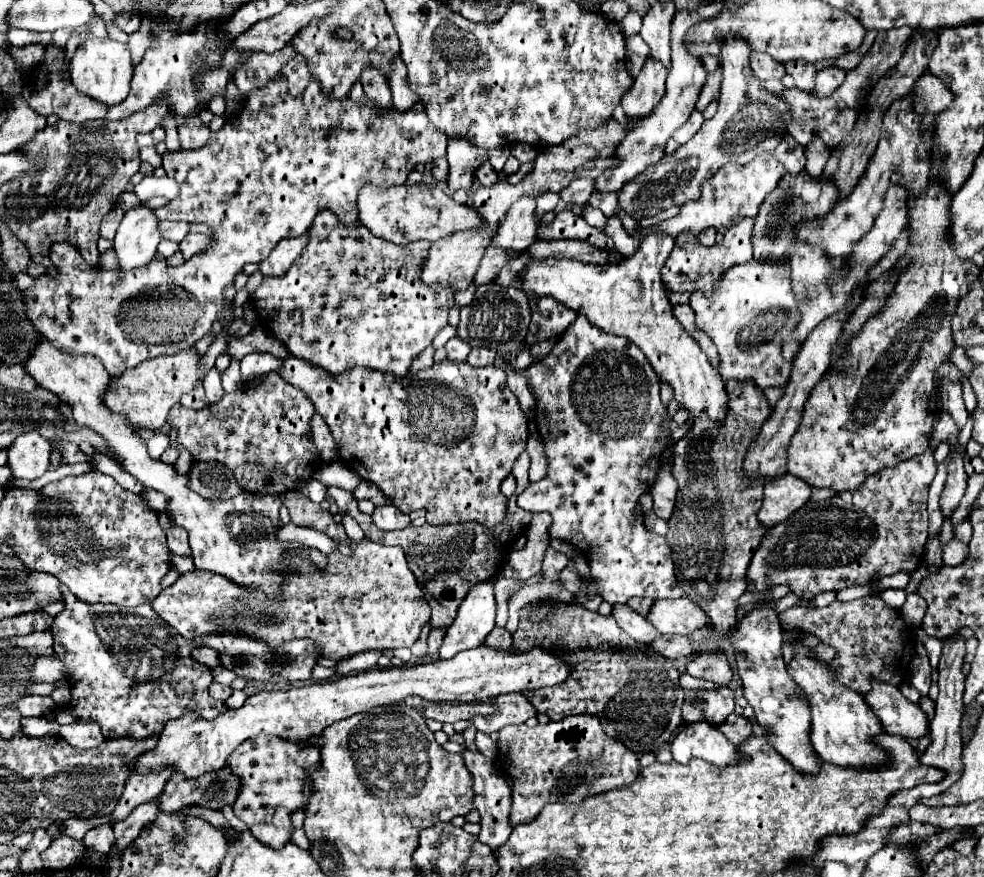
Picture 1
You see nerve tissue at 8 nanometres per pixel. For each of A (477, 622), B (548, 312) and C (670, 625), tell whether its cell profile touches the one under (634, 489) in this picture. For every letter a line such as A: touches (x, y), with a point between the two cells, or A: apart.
A: apart
B: touches (567, 327)
C: touches (669, 598)

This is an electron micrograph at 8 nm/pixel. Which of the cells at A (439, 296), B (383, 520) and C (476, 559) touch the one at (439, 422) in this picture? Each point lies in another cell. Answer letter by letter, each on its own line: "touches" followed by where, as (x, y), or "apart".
A: touches (339, 371)
B: touches (399, 509)
C: touches (454, 523)

